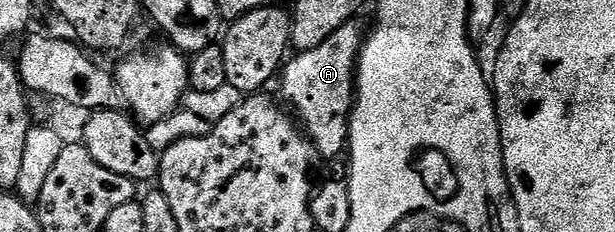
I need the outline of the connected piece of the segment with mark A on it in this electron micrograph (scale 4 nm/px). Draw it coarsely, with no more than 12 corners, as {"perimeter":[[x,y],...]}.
{"perimeter":[[357,22],[297,52],[281,92],[322,157],[349,143]]}

